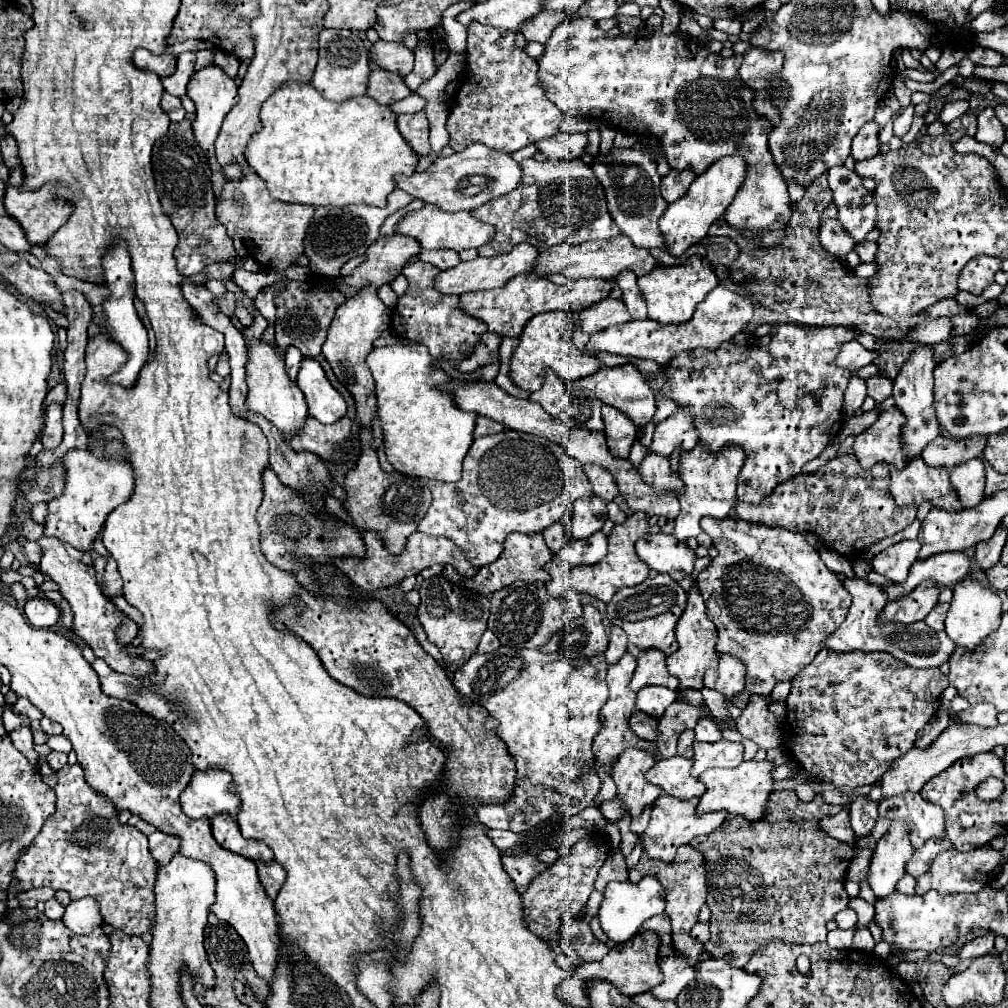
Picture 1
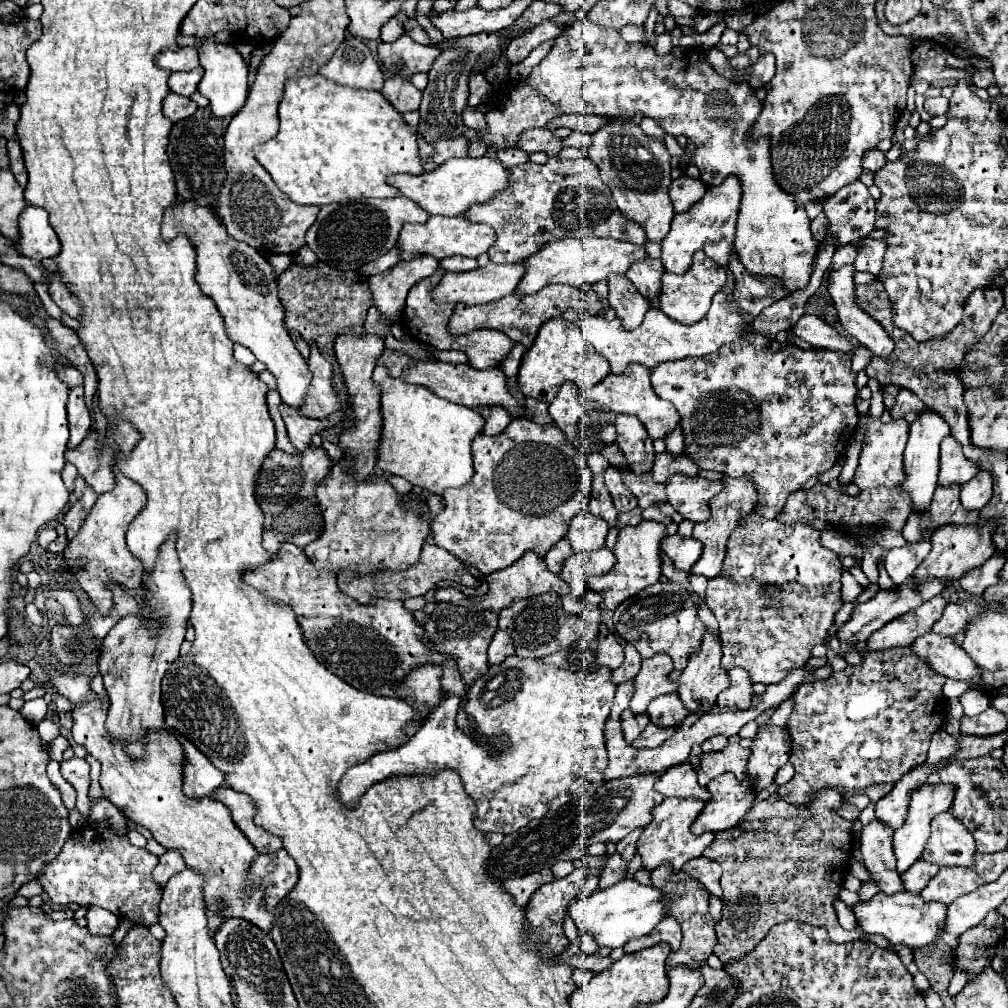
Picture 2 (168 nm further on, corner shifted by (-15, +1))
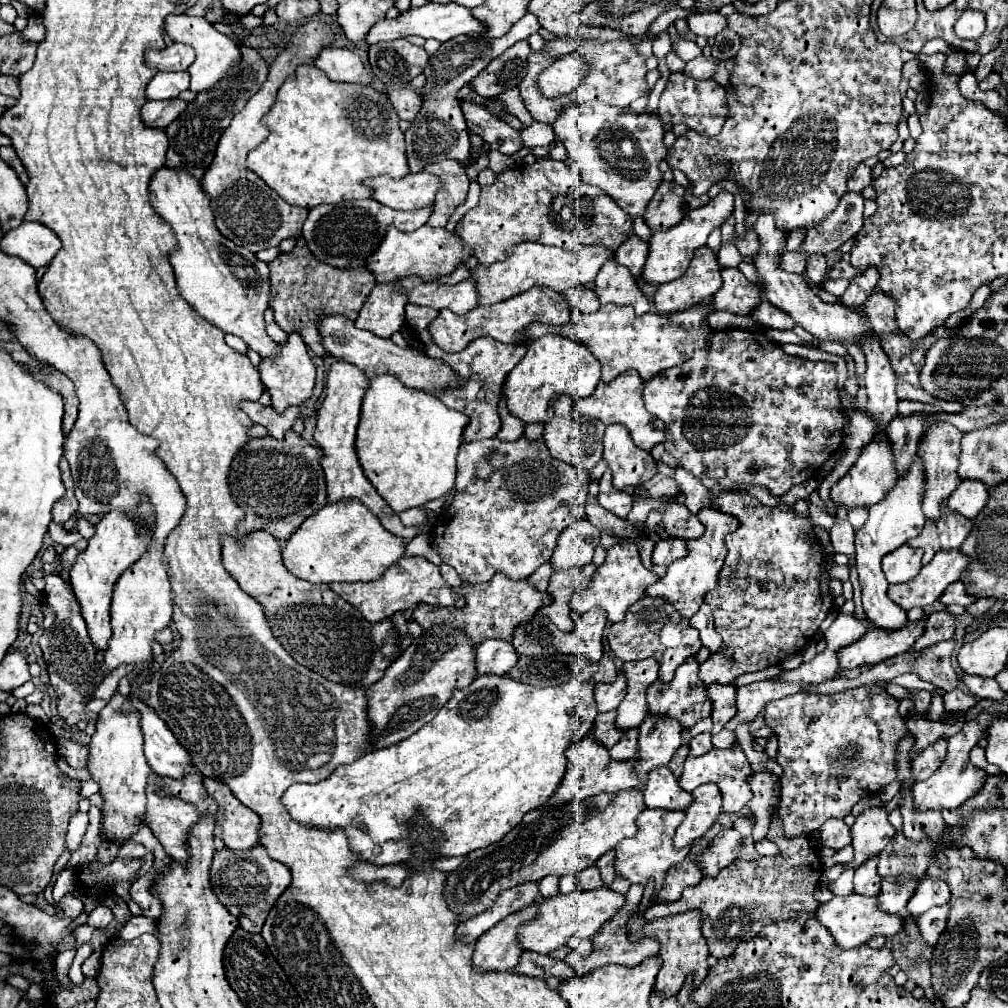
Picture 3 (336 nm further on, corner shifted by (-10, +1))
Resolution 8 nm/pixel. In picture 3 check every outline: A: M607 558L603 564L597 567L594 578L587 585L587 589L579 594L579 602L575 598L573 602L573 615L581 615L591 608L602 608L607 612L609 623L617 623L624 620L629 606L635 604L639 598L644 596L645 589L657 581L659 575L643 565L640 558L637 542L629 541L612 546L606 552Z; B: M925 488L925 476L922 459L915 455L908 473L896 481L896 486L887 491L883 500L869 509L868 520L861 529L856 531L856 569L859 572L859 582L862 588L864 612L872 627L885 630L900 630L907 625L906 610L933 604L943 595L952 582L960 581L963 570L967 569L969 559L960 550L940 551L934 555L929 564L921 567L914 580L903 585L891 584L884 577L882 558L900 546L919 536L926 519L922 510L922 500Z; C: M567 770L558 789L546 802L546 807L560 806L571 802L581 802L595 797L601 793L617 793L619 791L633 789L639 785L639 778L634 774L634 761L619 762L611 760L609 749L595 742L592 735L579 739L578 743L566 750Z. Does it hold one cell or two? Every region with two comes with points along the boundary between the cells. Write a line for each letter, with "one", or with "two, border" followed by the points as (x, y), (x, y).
A: one
B: two, border (889, 582), (886, 595), (904, 611)
C: one

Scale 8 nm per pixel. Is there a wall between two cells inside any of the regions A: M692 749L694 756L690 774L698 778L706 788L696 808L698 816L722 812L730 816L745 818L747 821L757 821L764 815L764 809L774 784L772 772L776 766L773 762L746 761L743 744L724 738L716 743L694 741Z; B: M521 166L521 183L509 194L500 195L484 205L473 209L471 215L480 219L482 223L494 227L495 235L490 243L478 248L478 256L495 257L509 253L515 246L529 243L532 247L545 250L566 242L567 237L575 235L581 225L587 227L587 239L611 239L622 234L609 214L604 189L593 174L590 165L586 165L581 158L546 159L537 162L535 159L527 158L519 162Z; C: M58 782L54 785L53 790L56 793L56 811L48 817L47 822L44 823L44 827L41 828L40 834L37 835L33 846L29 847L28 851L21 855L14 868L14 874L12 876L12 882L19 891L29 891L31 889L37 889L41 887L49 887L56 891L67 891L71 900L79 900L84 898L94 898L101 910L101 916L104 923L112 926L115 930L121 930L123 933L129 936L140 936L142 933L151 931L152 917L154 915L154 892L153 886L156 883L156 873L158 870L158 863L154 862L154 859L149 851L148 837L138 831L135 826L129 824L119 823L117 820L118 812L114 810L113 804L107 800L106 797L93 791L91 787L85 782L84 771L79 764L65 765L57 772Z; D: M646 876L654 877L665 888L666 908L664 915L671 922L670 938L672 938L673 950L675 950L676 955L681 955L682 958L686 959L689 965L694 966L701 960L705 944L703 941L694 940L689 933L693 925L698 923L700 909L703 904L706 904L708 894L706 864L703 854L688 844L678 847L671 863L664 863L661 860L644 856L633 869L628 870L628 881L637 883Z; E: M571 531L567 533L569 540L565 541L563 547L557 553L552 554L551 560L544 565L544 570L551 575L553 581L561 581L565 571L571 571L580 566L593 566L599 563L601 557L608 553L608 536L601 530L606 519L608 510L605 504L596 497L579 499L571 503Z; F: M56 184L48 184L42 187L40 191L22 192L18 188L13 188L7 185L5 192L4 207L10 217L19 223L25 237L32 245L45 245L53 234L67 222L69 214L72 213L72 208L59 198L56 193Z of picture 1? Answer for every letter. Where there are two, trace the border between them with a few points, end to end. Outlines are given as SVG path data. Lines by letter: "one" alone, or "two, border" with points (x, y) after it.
A: two, border (744, 760), (731, 768), (710, 767), (698, 778)
B: one
C: one
D: one
E: two, border (600, 531), (598, 530), (586, 538), (569, 539)
F: one

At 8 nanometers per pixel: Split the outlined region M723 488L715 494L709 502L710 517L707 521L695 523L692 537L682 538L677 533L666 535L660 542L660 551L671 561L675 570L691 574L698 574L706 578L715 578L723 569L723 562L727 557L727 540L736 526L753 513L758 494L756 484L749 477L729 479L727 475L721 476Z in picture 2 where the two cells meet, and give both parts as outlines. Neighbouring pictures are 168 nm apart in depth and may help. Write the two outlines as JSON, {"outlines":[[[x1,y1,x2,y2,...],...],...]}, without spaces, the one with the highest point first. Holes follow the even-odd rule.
{"outlines":[[[727,475,721,476,723,488,719,494,715,494,709,502,710,517,707,521,695,523,692,537,696,541,702,542,703,549,700,559,692,567,691,574,698,574,706,578,715,578,723,569,723,562,727,557,727,540,736,526,741,521,747,519,750,513,753,513,756,503,758,503,758,494,756,484,749,477,741,479,729,479]],[[677,533,666,535,660,542,660,551,671,561,675,570,691,573,692,567,702,554,702,542,696,538,682,538]]]}

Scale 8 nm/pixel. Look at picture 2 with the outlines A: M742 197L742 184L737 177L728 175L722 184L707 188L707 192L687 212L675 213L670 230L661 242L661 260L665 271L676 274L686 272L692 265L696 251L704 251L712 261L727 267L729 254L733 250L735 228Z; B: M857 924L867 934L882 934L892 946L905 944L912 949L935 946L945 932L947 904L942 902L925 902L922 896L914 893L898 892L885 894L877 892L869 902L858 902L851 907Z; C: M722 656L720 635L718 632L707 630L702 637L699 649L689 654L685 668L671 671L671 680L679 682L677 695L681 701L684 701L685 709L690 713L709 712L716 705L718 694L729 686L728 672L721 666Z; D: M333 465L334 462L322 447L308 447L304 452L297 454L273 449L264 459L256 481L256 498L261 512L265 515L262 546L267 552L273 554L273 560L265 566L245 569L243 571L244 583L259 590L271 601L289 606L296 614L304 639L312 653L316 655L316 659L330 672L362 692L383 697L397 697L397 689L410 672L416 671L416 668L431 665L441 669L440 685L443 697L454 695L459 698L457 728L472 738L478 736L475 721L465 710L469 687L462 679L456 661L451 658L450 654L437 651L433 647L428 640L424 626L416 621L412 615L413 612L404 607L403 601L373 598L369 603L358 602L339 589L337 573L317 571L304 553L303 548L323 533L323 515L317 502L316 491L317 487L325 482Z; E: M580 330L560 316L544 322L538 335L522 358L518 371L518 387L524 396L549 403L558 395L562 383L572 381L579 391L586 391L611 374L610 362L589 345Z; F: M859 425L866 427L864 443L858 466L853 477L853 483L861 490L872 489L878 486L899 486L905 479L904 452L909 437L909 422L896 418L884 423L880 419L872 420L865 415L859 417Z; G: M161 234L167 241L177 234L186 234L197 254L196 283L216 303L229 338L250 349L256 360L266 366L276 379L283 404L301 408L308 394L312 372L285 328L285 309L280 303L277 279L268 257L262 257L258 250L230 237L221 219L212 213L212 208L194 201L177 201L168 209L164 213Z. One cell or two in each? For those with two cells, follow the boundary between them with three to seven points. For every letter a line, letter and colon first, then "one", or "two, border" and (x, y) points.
A: one
B: one
C: one
D: two, border (302, 549), (295, 543), (286, 541), (279, 547), (277, 553), (273, 555)
E: one
F: one
G: one

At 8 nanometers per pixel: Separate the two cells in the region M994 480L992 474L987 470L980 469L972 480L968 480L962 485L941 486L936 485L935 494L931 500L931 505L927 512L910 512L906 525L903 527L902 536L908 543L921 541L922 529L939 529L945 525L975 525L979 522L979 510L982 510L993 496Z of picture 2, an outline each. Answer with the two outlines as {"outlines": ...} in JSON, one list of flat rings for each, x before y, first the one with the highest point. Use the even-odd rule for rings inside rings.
{"outlines":[[[980,469,972,480,960,485,960,503,966,510,982,510,993,496,994,480,987,470]],[[936,485,927,512,910,512,902,536,908,543,921,541,922,529,939,529,945,525,975,525,980,515,977,510,966,510,960,503,960,485]]]}

